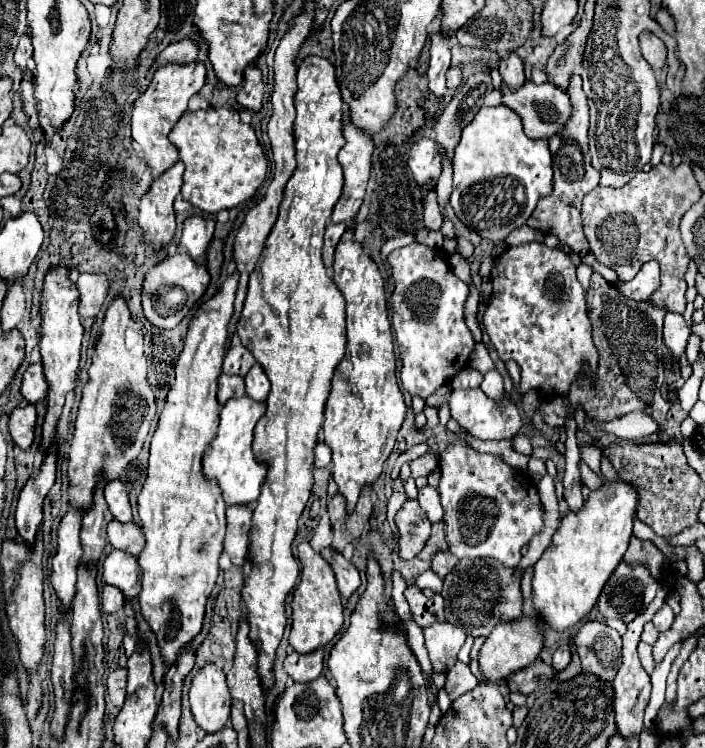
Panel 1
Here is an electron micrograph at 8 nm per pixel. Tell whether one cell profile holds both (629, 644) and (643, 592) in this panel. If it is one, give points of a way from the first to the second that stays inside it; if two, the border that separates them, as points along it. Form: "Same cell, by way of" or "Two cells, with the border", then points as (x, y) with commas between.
Two cells, with the border (628, 625), (632, 620), (636, 619), (636, 616), (639, 616), (648, 608), (654, 601), (658, 590), (662, 587)

